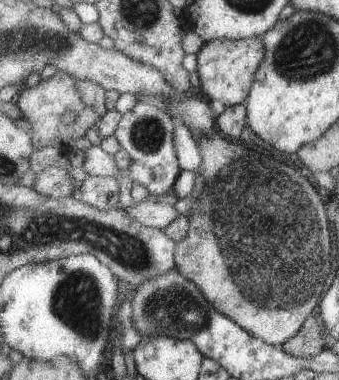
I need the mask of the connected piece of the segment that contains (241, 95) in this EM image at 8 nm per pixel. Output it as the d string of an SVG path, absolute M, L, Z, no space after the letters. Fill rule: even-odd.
M218 38L207 42L198 54L198 71L201 74L202 89L212 100L218 99L226 106L235 106L248 101L266 54L267 45L263 38L241 40Z

